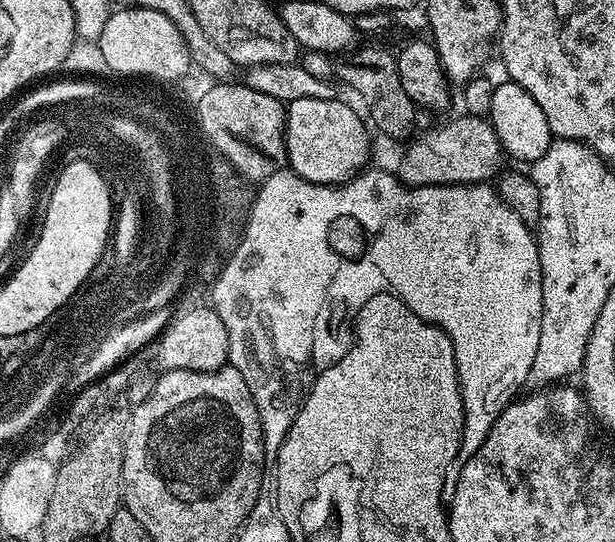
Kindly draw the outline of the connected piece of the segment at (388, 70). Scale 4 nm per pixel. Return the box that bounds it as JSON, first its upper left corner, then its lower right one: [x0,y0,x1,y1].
[335,46,417,140]

